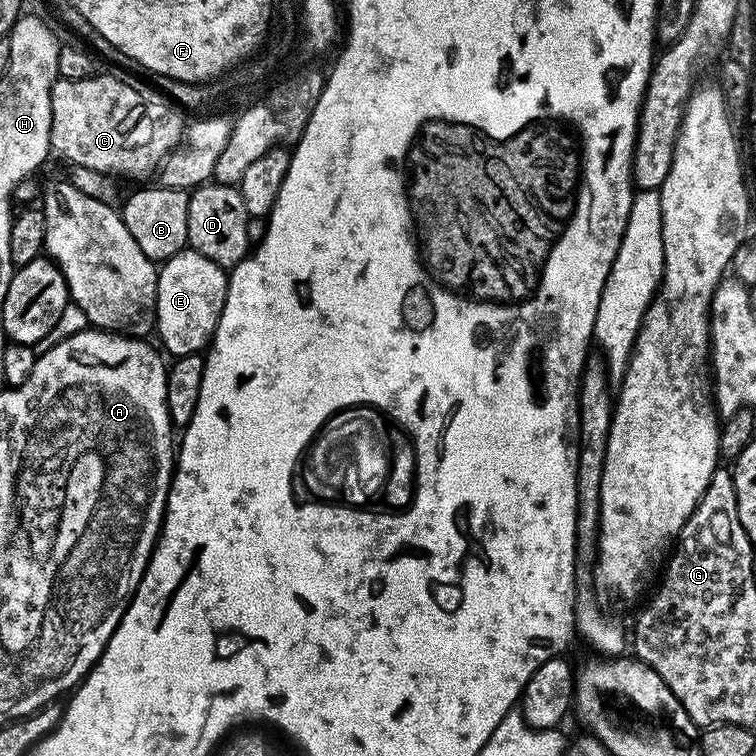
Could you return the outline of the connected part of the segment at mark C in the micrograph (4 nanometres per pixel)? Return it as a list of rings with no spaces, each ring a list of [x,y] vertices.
[[[93,74],[82,80],[58,78],[50,94],[50,114],[52,152],[69,160],[69,165],[85,167],[112,178],[148,176],[151,172],[153,175],[183,140],[186,127],[186,120],[180,117],[182,112],[179,107],[107,74]]]

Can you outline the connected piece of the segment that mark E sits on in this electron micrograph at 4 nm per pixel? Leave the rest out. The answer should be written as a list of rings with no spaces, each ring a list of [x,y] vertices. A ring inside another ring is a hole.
[[[191,250],[174,254],[169,260],[163,261],[159,265],[156,277],[156,322],[154,332],[155,335],[160,335],[160,340],[164,343],[165,348],[163,348],[163,351],[169,357],[195,356],[203,353],[211,345],[212,336],[216,332],[226,302],[228,278],[229,273],[225,269],[218,267],[214,262],[210,262],[210,258]]]

